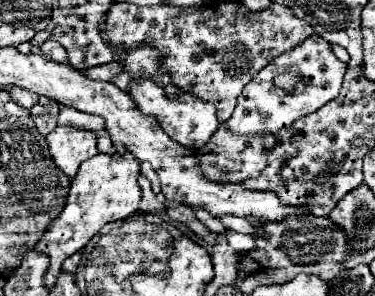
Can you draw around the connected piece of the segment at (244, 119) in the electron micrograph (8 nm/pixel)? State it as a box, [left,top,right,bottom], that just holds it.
[227,34,347,134]

